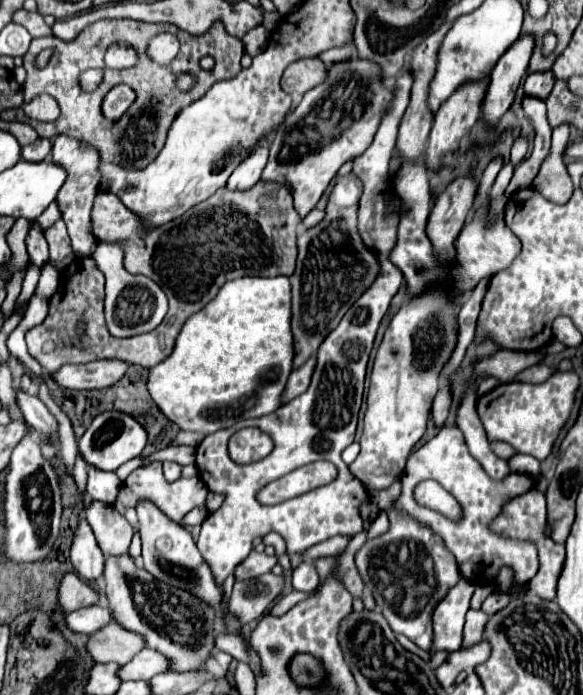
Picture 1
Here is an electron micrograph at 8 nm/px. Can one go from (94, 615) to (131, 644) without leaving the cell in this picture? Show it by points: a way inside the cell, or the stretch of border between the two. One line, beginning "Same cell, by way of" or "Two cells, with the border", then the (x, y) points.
Two cells, with the border (86, 638), (92, 635), (92, 633), (95, 633), (99, 628), (102, 628), (103, 624), (108, 624), (110, 621), (113, 620)

